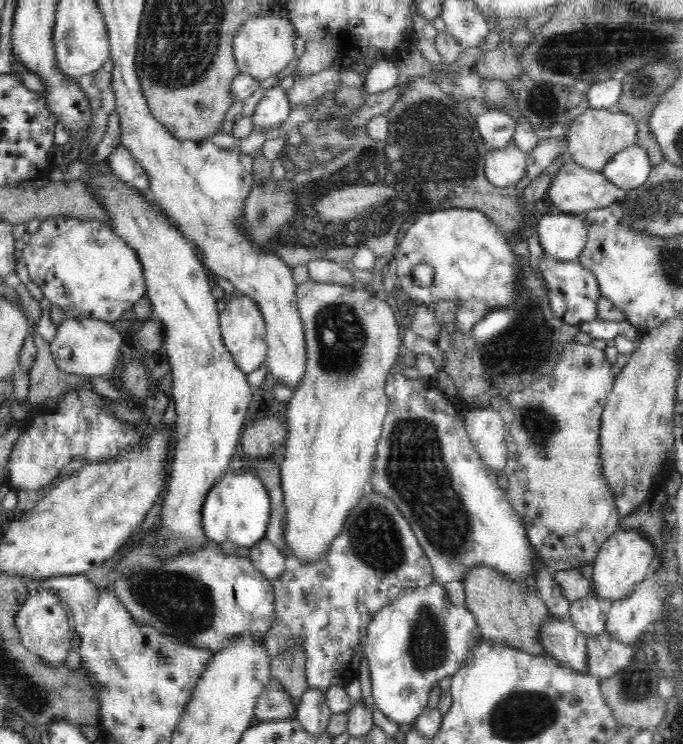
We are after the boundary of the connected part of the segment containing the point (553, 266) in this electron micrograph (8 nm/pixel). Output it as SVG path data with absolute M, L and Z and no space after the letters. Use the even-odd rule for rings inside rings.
M544 255L538 262L538 269L546 280L552 300L552 313L567 324L582 324L597 319L596 302L600 298L600 285L596 275L578 261L559 261Z

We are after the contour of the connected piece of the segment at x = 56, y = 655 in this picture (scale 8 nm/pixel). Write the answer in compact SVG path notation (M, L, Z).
M29 585L29 595L27 596L24 604L20 607L17 617L17 629L19 630L22 644L34 654L42 658L42 661L47 666L58 667L66 661L66 654L71 649L70 642L74 640L75 622L66 602L62 601L60 597L50 589Z

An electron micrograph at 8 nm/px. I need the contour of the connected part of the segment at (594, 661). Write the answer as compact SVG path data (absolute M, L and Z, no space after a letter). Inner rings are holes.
M610 633L590 636L586 644L588 653L588 675L600 679L617 674L630 665L636 656L636 644L624 644L612 639Z

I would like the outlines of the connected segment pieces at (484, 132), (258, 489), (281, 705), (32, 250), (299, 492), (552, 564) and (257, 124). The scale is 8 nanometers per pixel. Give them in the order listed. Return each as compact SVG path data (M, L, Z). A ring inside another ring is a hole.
M488 110L474 117L488 150L501 149L513 142L517 122L508 113Z
M227 472L208 492L202 506L202 529L215 543L235 542L237 546L253 547L265 538L270 520L270 495L255 474Z
M272 677L256 702L255 716L259 721L280 720L293 718L296 710L297 706L288 695L288 691Z
M70 217L42 221L40 230L31 235L30 242L23 249L22 258L30 281L38 284L44 297L54 306L60 306L66 316L92 316L113 324L128 316L132 306L146 294L146 281L138 254L111 227L98 221L80 221Z
M310 279L297 285L296 304L306 339L306 372L287 402L286 453L280 470L280 485L286 507L284 541L292 549L292 557L302 565L324 559L331 542L339 535L344 521L361 501L369 482L377 442L386 418L388 397L385 384L394 364L403 354L395 305L384 297L375 300L372 314L364 311L369 293L360 285L316 282Z
M572 341L564 346L560 353L558 362L554 370L550 374L541 376L532 386L520 392L513 392L508 395L508 398L498 408L503 421L505 422L505 429L508 432L507 449L508 462L505 467L505 477L507 478L507 496L510 503L520 515L522 524L526 527L526 532L530 543L535 548L535 552L539 554L539 558L543 561L545 566L548 566L553 572L561 570L578 569L581 564L594 564L594 560L599 553L600 547L614 534L615 530L619 529L618 520L622 516L616 509L614 503L614 495L610 491L610 485L604 477L603 465L600 461L600 418L606 406L610 390L612 390L615 376L612 373L612 364L606 359L606 354L603 350L594 348L591 344L581 344L577 341Z
M280 85L265 90L253 112L252 131L267 131L280 126L290 112L290 101L286 97L287 90Z

